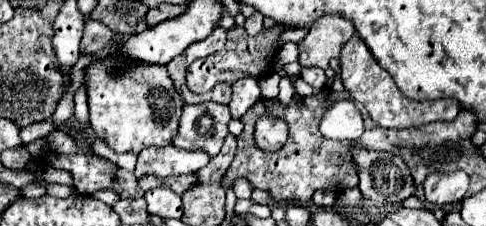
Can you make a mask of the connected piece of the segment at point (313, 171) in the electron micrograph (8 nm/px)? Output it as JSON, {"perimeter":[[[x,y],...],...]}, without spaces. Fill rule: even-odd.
{"perimeter":[[[325,89],[317,95],[303,97],[303,101],[297,101],[293,97],[289,105],[281,105],[279,99],[259,99],[251,107],[251,111],[247,111],[241,117],[245,131],[237,137],[239,147],[237,147],[233,163],[229,165],[227,173],[223,175],[223,187],[227,189],[233,185],[235,179],[243,177],[251,183],[253,189],[269,191],[271,199],[275,199],[279,203],[289,201],[289,203],[299,203],[299,205],[309,203],[317,189],[331,187],[335,193],[339,193],[347,187],[357,187],[357,171],[355,171],[355,161],[353,161],[353,153],[351,153],[351,143],[325,139],[317,127],[321,121],[321,115],[333,101],[331,97],[333,97],[333,93],[329,89]],[[265,113],[287,119],[287,123],[289,123],[289,139],[283,145],[283,149],[279,149],[277,153],[263,153],[253,143],[255,121]]]}

